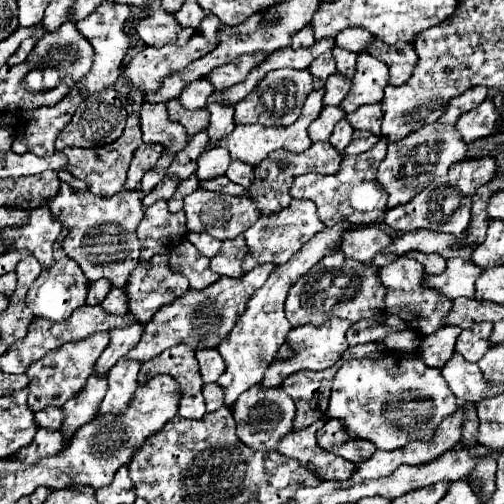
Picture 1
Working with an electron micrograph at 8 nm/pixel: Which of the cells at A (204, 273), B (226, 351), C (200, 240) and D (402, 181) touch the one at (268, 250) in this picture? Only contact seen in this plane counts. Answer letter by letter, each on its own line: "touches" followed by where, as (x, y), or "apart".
A: apart
B: touches (300, 248)
C: apart
D: apart

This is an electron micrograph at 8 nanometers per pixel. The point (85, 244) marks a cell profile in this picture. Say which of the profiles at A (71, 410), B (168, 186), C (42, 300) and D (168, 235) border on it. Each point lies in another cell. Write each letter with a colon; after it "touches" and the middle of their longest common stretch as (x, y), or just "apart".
A: apart
B: touches (141, 201)
C: touches (75, 262)
D: touches (137, 235)

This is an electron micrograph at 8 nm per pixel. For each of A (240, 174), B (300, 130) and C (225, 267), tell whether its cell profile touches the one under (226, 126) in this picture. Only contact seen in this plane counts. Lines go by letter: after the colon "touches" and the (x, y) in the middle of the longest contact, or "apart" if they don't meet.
A: apart
B: touches (227, 135)
C: apart

